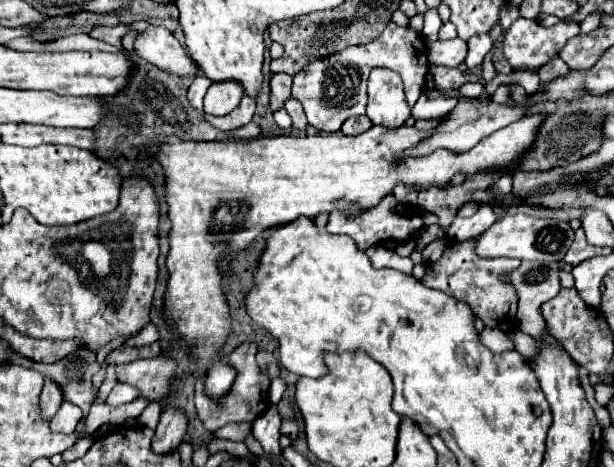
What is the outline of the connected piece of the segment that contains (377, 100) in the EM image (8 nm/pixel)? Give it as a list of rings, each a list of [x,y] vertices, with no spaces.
[[[389,69],[371,71],[367,117],[373,125],[387,129],[397,129],[411,117],[411,109],[403,97],[403,81],[399,73]]]

